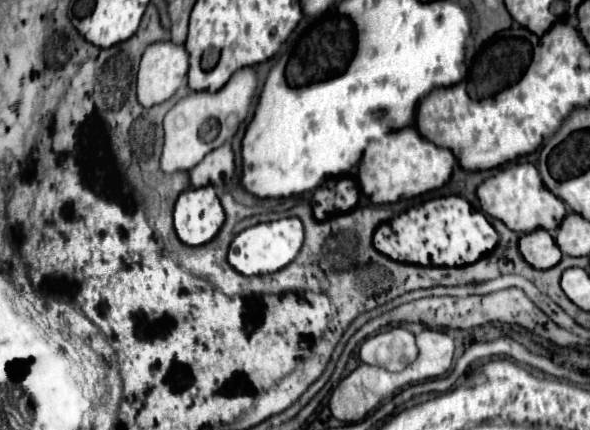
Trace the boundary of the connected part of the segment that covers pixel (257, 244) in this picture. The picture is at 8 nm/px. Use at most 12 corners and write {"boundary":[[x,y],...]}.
{"boundary":[[297,217],[259,223],[229,247],[243,275],[289,265],[303,245]]}

